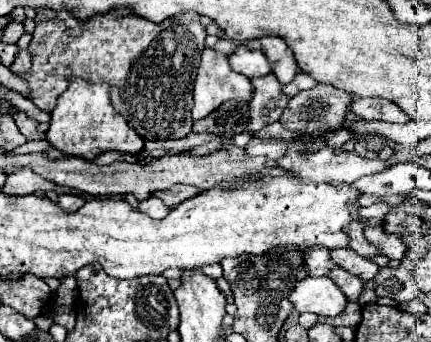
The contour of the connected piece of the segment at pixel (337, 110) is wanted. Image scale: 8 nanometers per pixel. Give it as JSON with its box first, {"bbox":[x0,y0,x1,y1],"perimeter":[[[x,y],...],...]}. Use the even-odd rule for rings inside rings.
{"bbox":[280,85,352,137],"perimeter":[[[316,85],[308,91],[296,93],[282,111],[280,121],[286,129],[298,131],[300,137],[308,137],[310,133],[320,133],[324,129],[338,129],[352,99],[352,95],[346,95],[336,87]]]}

